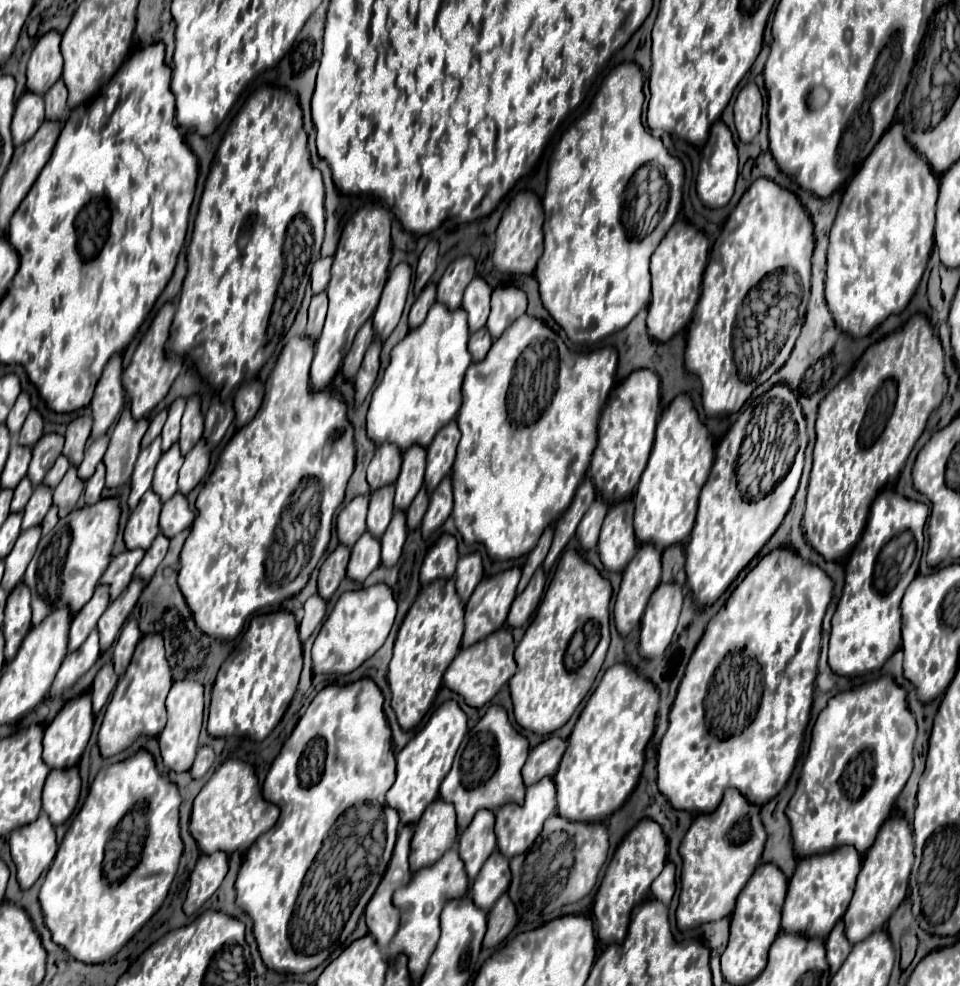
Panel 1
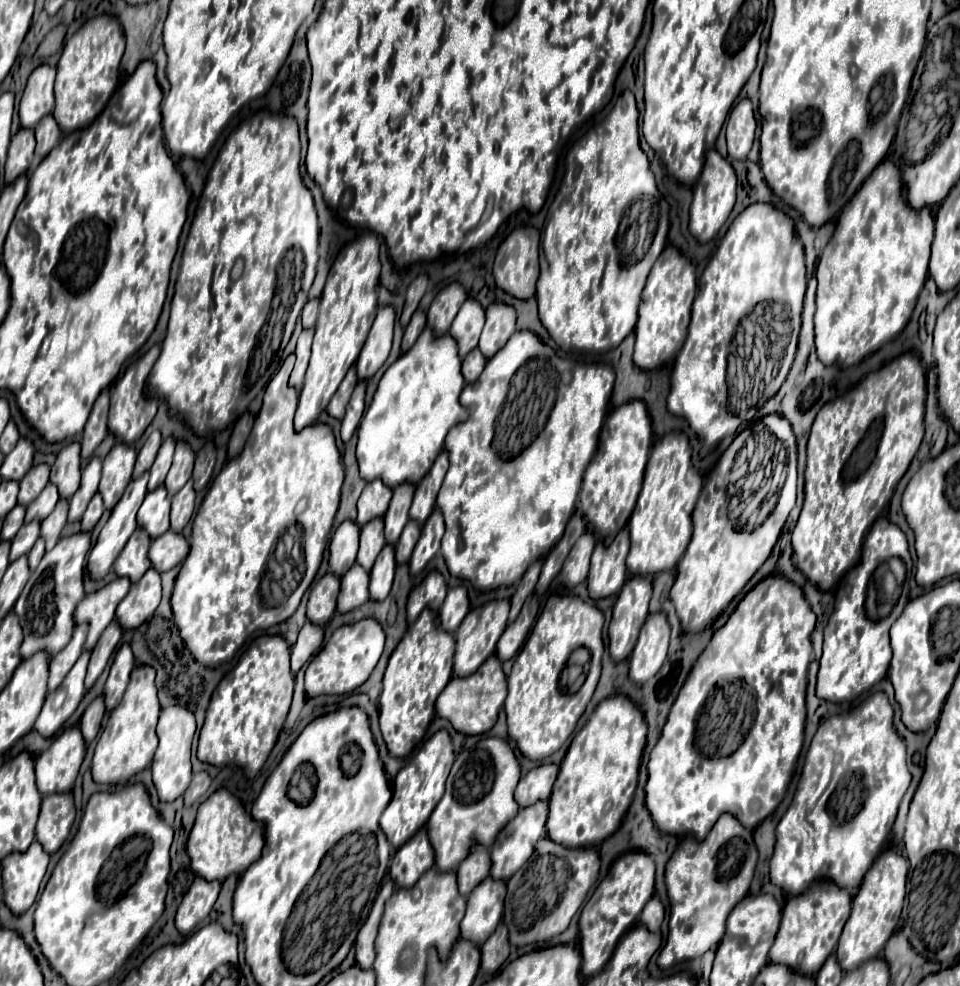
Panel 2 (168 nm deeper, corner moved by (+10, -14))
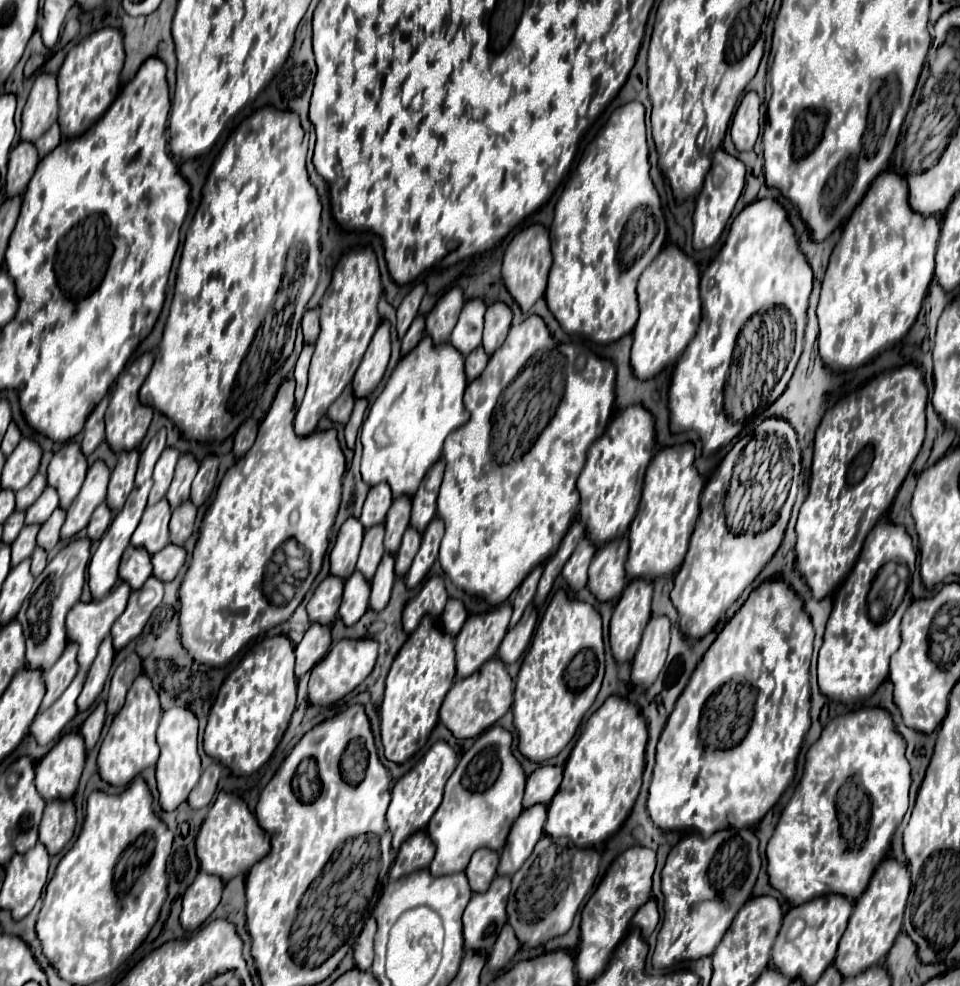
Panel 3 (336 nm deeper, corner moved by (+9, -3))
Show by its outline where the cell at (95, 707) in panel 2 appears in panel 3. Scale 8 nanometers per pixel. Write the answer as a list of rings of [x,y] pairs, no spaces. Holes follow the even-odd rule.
[[[100,701],[100,703],[96,705],[96,709],[88,715],[88,719],[84,721],[84,725],[82,725],[82,729],[80,729],[80,733],[82,733],[84,741],[86,741],[86,749],[88,749],[88,751],[90,751],[90,749],[96,745],[96,741],[100,739],[100,731],[102,731],[104,719],[106,719],[106,703]]]

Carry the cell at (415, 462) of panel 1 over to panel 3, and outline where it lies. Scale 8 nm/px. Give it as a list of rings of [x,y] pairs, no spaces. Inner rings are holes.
[[[400,495],[392,501],[392,507],[388,509],[388,515],[384,521],[384,525],[386,525],[384,545],[386,545],[388,553],[398,551],[398,545],[402,541],[402,535],[404,535],[404,529],[408,527],[408,523],[410,523],[410,497]]]

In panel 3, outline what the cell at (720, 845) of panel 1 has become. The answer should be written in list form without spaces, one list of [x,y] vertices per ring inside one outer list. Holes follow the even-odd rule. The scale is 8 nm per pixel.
[[[722,829],[702,839],[688,835],[676,843],[662,869],[664,921],[652,955],[656,969],[684,959],[712,955],[738,909],[750,899],[760,871],[758,837],[752,829]]]

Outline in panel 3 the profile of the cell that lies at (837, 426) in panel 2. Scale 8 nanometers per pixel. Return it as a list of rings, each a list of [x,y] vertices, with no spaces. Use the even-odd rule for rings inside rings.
[[[908,363],[898,369],[884,371],[870,379],[862,389],[854,391],[846,405],[828,409],[816,429],[814,459],[810,475],[810,493],[800,507],[796,523],[796,563],[816,599],[826,597],[834,587],[848,577],[854,567],[868,531],[876,525],[882,513],[892,505],[912,461],[916,459],[926,427],[928,389],[916,365]]]

